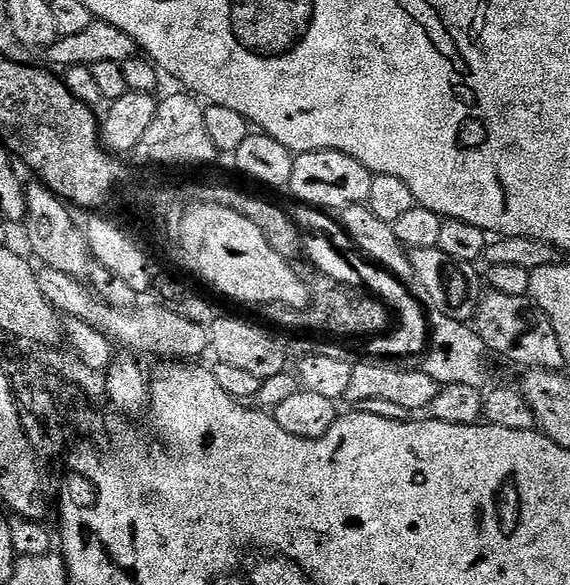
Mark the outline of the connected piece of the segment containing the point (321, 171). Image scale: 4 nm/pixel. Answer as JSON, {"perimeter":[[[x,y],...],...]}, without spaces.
{"perimeter":[[[337,149],[297,153],[295,158],[294,171],[290,175],[287,188],[292,189],[299,204],[321,211],[339,211],[351,205],[363,205],[370,199],[370,183],[374,174],[362,163],[358,163],[358,159]]]}

